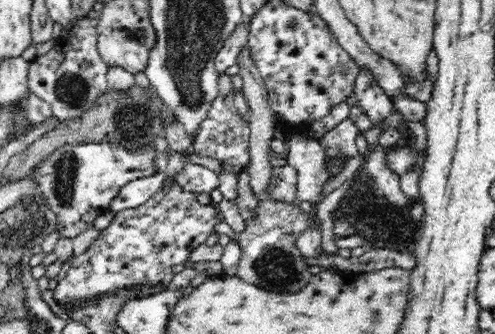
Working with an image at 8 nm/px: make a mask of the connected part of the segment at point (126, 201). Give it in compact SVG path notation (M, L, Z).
M161 172L159 175L137 179L129 183L123 187L120 190L120 194L113 199L110 210L117 214L123 212L123 210L143 206L143 204L149 202L149 200L161 190L163 178L165 178L165 175Z

